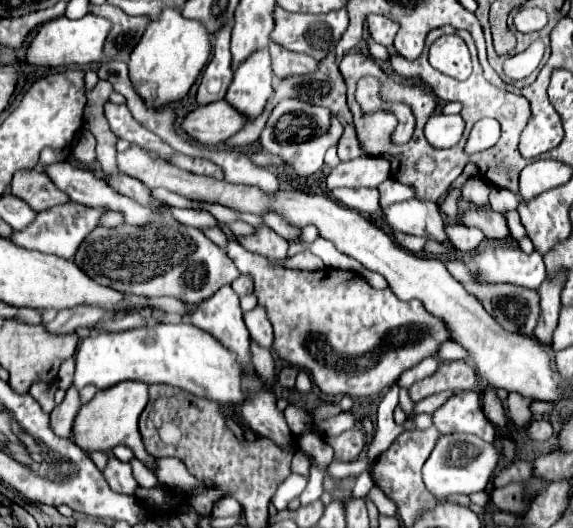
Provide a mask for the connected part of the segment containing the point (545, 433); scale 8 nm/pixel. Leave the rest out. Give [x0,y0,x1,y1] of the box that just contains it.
[526,420,554,442]

